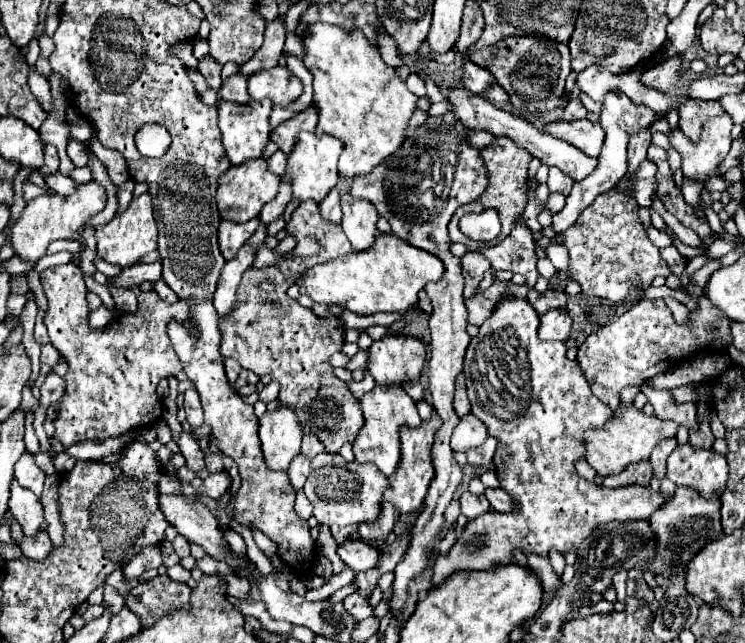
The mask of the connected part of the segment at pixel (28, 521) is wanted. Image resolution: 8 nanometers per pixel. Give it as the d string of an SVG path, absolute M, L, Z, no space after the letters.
M17 480L11 482L11 496L9 496L9 512L13 514L13 518L23 526L23 532L27 536L35 536L39 532L39 526L45 524L43 518L43 504L39 502L39 498L21 488L17 484Z

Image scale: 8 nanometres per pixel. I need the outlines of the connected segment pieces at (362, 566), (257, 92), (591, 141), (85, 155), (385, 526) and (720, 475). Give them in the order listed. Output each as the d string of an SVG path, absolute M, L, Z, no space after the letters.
M361 540L345 542L343 546L337 548L337 554L355 572L363 572L363 570L375 568L377 558L379 558L379 552L373 550L371 546L365 546L365 542L361 542Z
M275 66L269 70L255 72L249 78L247 92L253 100L269 98L277 106L287 106L301 96L303 86L301 80L293 76L285 66Z
M575 120L575 122L551 122L545 124L545 132L573 144L575 148L583 150L587 156L599 156L605 132L599 124L589 120Z
M69 138L69 142L67 142L67 156L71 158L71 162L77 168L89 166L89 152L87 152L87 148L81 142L73 140L73 138Z
M381 502L381 516L373 524L361 524L361 538L387 538L395 526L395 508L389 502Z
M681 444L667 458L667 478L675 486L695 488L703 496L713 496L715 492L721 494L727 484L727 474L727 460L715 450Z

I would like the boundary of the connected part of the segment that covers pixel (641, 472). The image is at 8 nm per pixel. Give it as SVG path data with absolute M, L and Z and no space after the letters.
M641 460L637 464L629 464L625 472L617 472L617 476L607 476L603 480L605 488L619 488L619 486L629 486L629 484L649 484L653 476L649 460Z

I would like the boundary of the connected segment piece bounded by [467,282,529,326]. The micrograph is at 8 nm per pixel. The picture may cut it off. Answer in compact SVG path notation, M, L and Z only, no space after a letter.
M495 282L485 292L475 294L471 300L467 300L467 312L469 312L469 324L481 326L495 310L497 302L501 302L505 296L527 300L527 286L517 286L513 282Z

